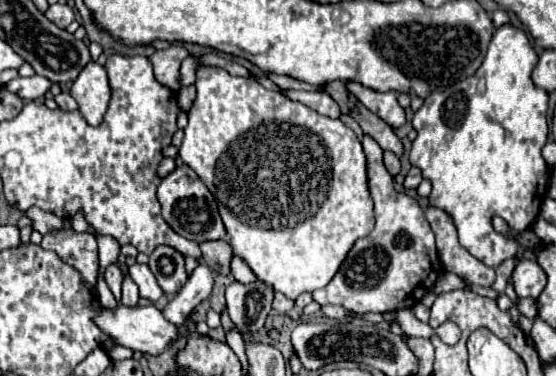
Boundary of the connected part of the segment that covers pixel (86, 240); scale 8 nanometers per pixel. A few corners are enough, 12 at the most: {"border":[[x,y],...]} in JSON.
{"border":[[72,228],[44,234],[40,246],[54,250],[96,284],[98,248],[92,234]]}

